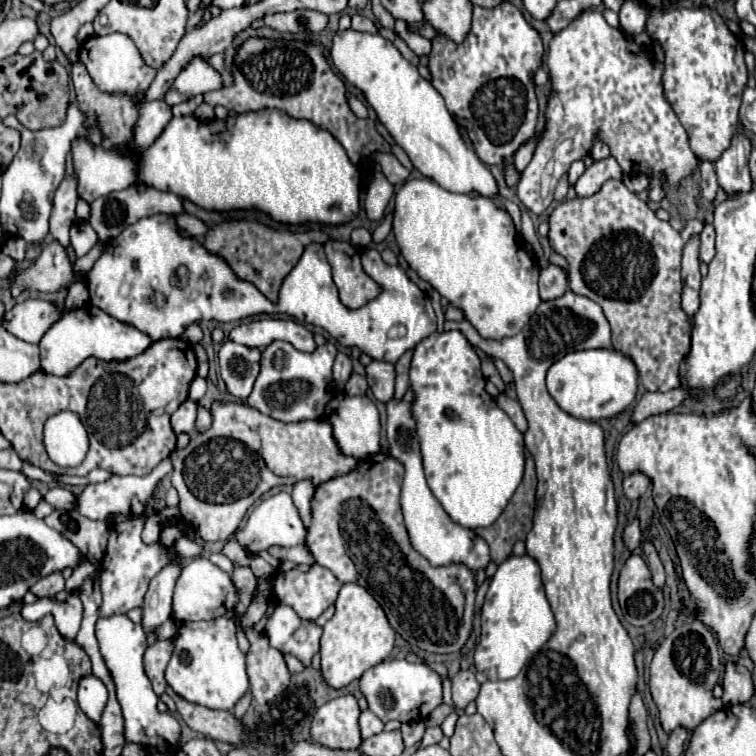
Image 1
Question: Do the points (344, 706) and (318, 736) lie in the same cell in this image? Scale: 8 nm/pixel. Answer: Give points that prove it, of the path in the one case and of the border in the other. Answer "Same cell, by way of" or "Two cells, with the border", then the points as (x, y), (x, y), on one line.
Same cell, by way of (333, 708), (323, 730)

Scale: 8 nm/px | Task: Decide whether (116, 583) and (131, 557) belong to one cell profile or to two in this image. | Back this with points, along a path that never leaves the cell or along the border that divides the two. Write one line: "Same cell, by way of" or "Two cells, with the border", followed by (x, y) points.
Same cell, by way of (121, 572)

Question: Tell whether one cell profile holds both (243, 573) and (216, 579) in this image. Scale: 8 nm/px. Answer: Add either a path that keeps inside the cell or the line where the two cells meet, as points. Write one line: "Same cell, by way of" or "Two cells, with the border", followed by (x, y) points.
Two cells, with the border (231, 577), (231, 579), (233, 579), (233, 583), (235, 583), (236, 590), (239, 594), (239, 600), (235, 607), (234, 617)

